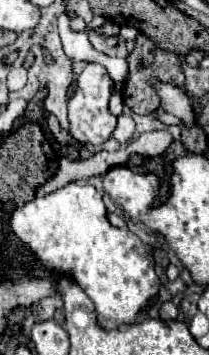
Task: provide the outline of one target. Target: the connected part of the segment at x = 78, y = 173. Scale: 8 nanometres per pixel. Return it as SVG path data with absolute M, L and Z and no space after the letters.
M61 158L57 172L45 184L41 184L35 190L35 194L43 196L43 194L49 194L49 192L53 192L53 190L69 184L75 178L89 178L89 176L97 176L97 172L91 170L91 162L89 160L85 160L85 162L79 164L79 162L69 162L67 158Z

